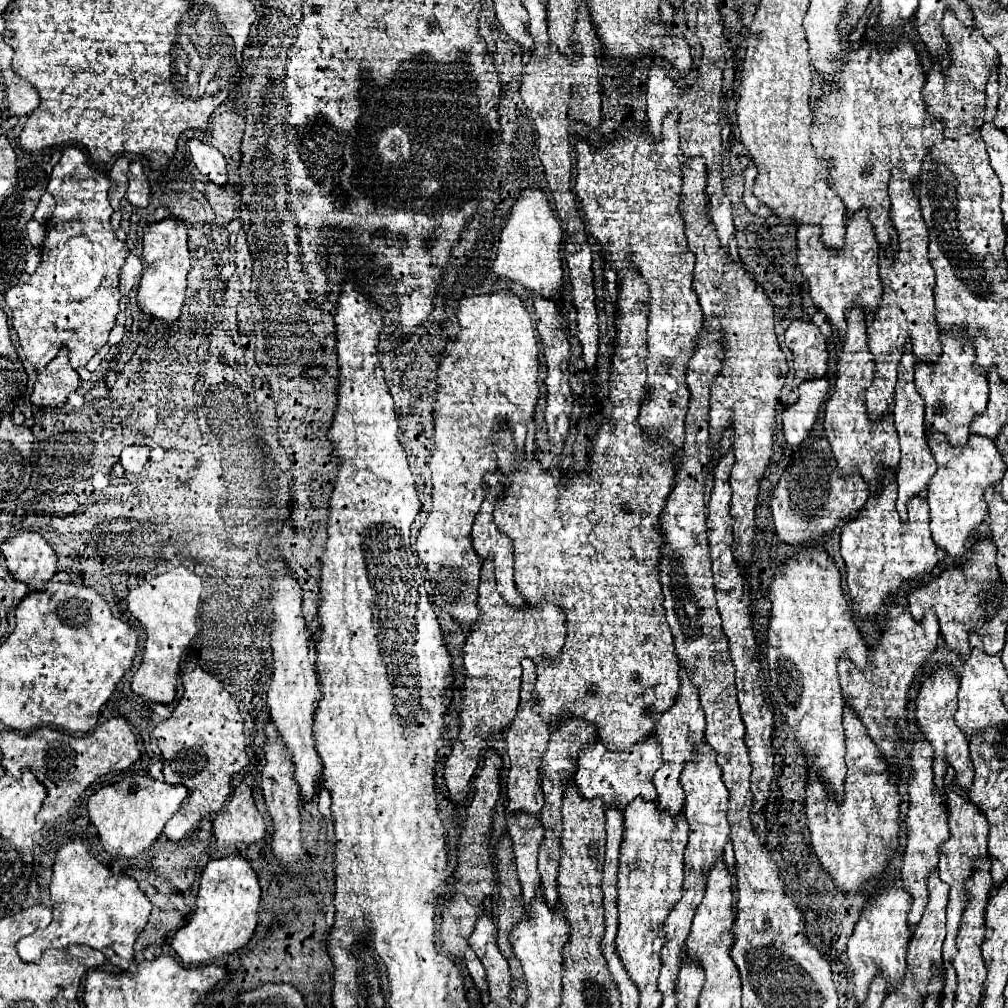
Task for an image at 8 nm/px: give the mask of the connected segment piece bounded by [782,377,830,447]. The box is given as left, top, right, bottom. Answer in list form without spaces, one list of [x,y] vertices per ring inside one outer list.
[[[828,377],[812,379],[800,385],[800,399],[794,405],[786,407],[786,411],[782,413],[782,431],[790,447],[798,447],[802,441],[810,437],[820,407],[828,397],[828,389]]]

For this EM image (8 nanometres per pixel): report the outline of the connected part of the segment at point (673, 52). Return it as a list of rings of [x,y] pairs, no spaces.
[[[662,33],[662,55],[678,71],[678,75],[688,75],[692,69],[690,47],[684,37],[674,37]]]

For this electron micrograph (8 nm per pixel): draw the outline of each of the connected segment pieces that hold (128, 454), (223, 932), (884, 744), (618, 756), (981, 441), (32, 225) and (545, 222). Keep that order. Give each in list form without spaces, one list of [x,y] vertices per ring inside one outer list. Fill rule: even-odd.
[[[130,445],[122,451],[120,463],[128,473],[140,473],[150,455],[150,447],[146,445]]]
[[[240,855],[210,861],[200,877],[198,909],[172,939],[172,947],[184,965],[200,965],[208,959],[218,959],[242,949],[254,935],[258,925],[260,885],[250,863]]]
[[[892,607],[888,611],[888,623],[884,627],[880,645],[874,649],[868,667],[864,671],[858,671],[846,659],[840,659],[838,663],[844,701],[854,709],[854,713],[866,727],[870,739],[876,743],[882,759],[888,765],[892,783],[908,783],[912,751],[912,733],[906,709],[908,691],[914,679],[920,679],[920,675],[924,675],[926,659],[936,651],[938,637],[940,627],[934,611],[926,611],[924,619],[916,623],[904,607]]]
[[[654,737],[626,753],[610,753],[600,741],[596,741],[592,747],[582,749],[578,755],[578,771],[574,775],[578,793],[584,799],[600,799],[604,803],[604,809],[618,807],[618,811],[624,811],[626,805],[630,805],[634,799],[656,801],[658,793],[652,783],[652,777],[662,765],[660,751],[662,749]]]
[[[930,431],[928,445],[938,463],[938,471],[934,479],[930,479],[928,483],[928,497],[926,497],[930,507],[932,539],[938,547],[944,549],[944,553],[950,559],[960,561],[968,551],[966,543],[970,543],[970,537],[974,535],[974,531],[978,531],[978,527],[986,519],[988,505],[984,501],[984,491],[1002,481],[1006,467],[994,441],[982,435],[970,435],[966,445],[954,447],[948,443],[946,435]]]
[[[32,219],[26,229],[28,229],[28,239],[30,239],[30,243],[32,243],[34,247],[40,247],[40,245],[44,243],[44,237],[46,237],[46,227]]]
[[[530,187],[518,195],[516,205],[512,207],[512,213],[502,229],[493,271],[502,279],[520,283],[526,289],[550,289],[552,297],[562,297],[566,279],[560,259],[560,241],[562,241],[562,227],[554,211],[550,209],[546,195],[540,189]]]

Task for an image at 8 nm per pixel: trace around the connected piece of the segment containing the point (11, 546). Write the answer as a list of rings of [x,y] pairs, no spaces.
[[[20,531],[2,543],[2,555],[14,579],[24,581],[30,589],[42,591],[56,575],[56,553],[40,533]]]

